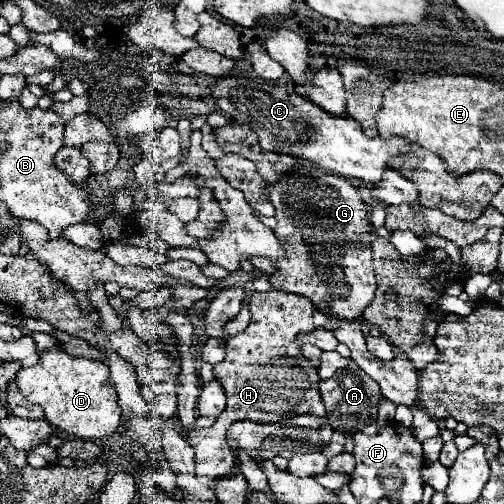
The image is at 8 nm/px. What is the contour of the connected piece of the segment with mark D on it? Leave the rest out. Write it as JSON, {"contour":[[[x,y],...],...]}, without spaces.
{"contour":[[[60,347],[42,353],[36,367],[18,371],[20,393],[44,409],[50,425],[82,439],[110,437],[120,427],[120,407],[114,385],[110,385],[110,371],[104,363],[92,359],[76,359]]]}

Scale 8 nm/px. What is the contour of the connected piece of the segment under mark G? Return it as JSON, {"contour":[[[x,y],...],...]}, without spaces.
{"contour":[[[296,159],[294,167],[284,173],[276,183],[266,185],[262,191],[268,195],[270,203],[276,209],[278,227],[274,229],[276,239],[284,247],[284,259],[276,261],[276,271],[270,275],[274,287],[284,287],[286,291],[300,293],[312,301],[314,307],[320,307],[330,317],[336,319],[360,319],[364,309],[372,303],[376,293],[376,275],[372,269],[372,233],[370,207],[362,199],[358,187],[348,179],[338,175],[328,175],[330,171],[316,167],[304,159]]]}

